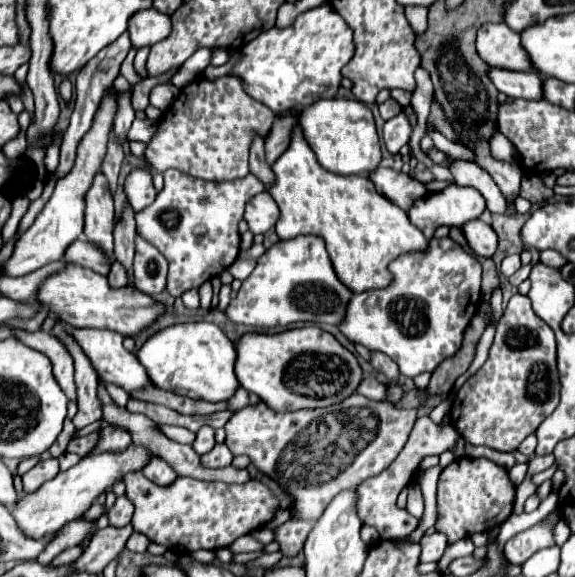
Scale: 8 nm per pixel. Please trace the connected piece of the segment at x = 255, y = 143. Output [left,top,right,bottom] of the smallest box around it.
[250,135,274,187]

